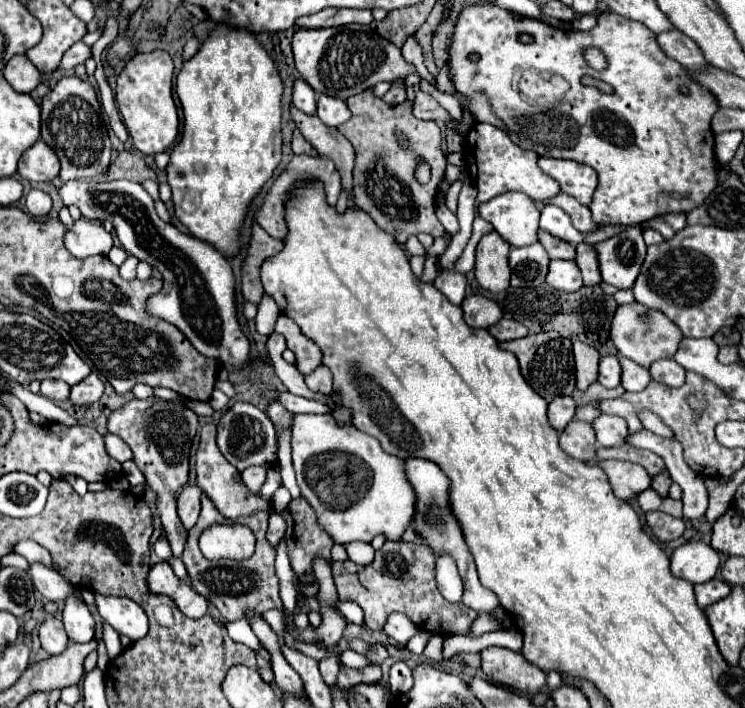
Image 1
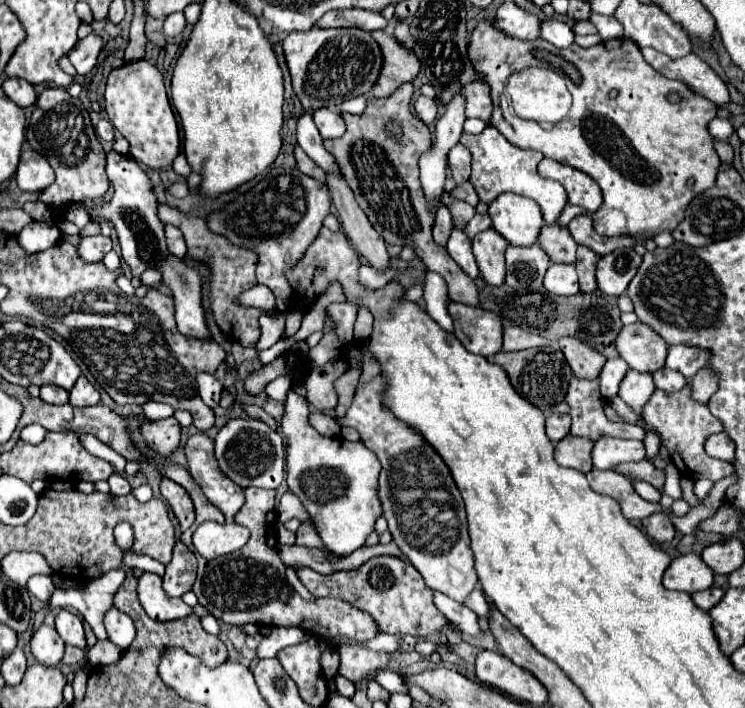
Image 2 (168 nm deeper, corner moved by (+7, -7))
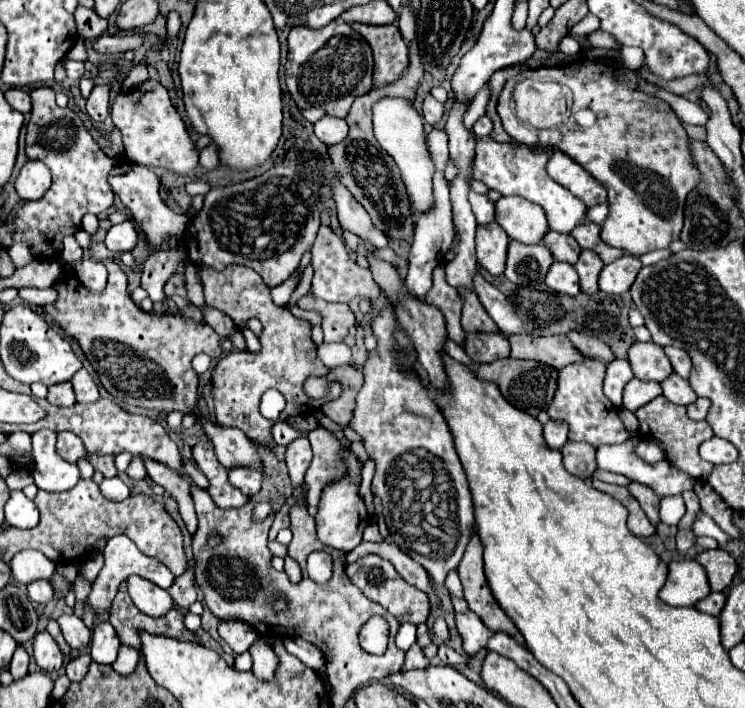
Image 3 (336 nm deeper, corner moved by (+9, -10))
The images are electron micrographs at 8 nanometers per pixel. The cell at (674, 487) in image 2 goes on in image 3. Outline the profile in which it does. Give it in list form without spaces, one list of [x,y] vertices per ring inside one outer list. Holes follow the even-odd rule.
[[[701,511],[701,515],[697,515],[697,523],[693,523],[693,533],[695,533],[695,535],[715,537],[715,539],[721,543],[721,547],[729,541],[729,535],[723,533],[723,531],[715,525],[715,521],[713,521],[709,515],[705,515],[705,511]]]

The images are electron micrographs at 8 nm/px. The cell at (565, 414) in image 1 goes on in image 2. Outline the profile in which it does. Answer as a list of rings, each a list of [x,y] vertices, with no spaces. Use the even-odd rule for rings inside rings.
[[[551,414],[547,418],[547,436],[553,440],[553,444],[563,440],[569,434],[569,428],[571,428],[569,414]]]

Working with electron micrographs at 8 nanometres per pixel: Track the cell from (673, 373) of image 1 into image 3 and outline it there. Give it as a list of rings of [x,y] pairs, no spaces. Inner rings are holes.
[[[671,373],[663,383],[661,383],[661,389],[663,389],[663,395],[675,403],[675,405],[691,405],[697,395],[695,391],[691,389],[689,381],[687,379],[681,379],[677,373]]]

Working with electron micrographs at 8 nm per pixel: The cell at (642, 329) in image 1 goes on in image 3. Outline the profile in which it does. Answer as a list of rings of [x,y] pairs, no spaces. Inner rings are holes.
[[[635,341],[633,347],[629,347],[629,363],[635,377],[643,381],[661,383],[667,375],[673,373],[671,363],[663,353],[663,347],[653,341],[647,341],[647,343]]]

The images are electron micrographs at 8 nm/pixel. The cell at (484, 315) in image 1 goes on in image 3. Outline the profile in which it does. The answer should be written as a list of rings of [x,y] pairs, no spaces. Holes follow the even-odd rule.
[[[467,333],[465,335],[465,353],[473,363],[491,363],[501,357],[509,357],[509,341],[501,333]],[[475,341],[481,341],[479,345]]]

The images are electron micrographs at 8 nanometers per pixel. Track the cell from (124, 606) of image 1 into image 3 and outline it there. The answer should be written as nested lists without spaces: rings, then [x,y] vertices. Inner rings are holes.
[[[109,621],[99,623],[93,629],[93,639],[91,639],[91,657],[93,657],[93,661],[111,665],[117,659],[119,647],[121,647],[119,635],[117,635],[115,627]]]

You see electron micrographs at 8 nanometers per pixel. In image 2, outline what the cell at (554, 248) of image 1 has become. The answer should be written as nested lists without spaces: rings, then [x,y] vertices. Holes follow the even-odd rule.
[[[559,224],[545,226],[539,234],[539,244],[551,256],[551,262],[559,262],[559,264],[575,262],[575,250],[579,244],[573,240],[567,226],[559,226]]]

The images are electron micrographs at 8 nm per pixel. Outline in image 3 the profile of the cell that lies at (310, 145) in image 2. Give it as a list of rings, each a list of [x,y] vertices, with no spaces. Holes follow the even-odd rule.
[[[331,177],[331,191],[333,191],[333,201],[337,205],[339,225],[343,229],[349,229],[351,233],[359,235],[361,239],[369,239],[375,247],[389,245],[389,239],[373,227],[369,213],[355,201],[355,197],[347,191],[347,187],[341,185],[339,177]]]

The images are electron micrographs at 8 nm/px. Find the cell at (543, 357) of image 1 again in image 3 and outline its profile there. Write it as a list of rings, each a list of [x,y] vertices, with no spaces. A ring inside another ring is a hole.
[[[497,359],[493,363],[485,363],[477,367],[477,377],[485,379],[485,381],[493,381],[499,385],[503,397],[513,403],[517,409],[527,411],[529,415],[537,417],[541,411],[545,411],[549,407],[549,403],[553,401],[553,395],[557,391],[557,369],[549,367],[545,363],[537,363],[531,359]]]

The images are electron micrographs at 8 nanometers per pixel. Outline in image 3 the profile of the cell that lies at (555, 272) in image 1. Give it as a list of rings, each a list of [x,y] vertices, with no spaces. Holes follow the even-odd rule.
[[[555,261],[553,267],[549,269],[549,275],[547,275],[545,283],[555,293],[565,293],[565,295],[577,295],[579,293],[577,271],[569,263],[557,263]]]

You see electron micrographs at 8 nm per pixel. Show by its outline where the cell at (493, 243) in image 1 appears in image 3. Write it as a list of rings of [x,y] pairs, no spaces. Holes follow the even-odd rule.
[[[493,221],[485,227],[477,227],[477,261],[483,269],[487,269],[493,277],[503,275],[505,271],[505,257],[507,257],[507,243],[509,237],[501,227]]]

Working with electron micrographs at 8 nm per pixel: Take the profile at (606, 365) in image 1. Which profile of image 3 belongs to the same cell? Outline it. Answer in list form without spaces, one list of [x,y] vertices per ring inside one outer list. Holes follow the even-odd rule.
[[[613,359],[607,365],[607,375],[605,375],[605,397],[615,405],[621,407],[621,395],[623,395],[623,387],[633,379],[633,371],[629,367],[627,359]]]

